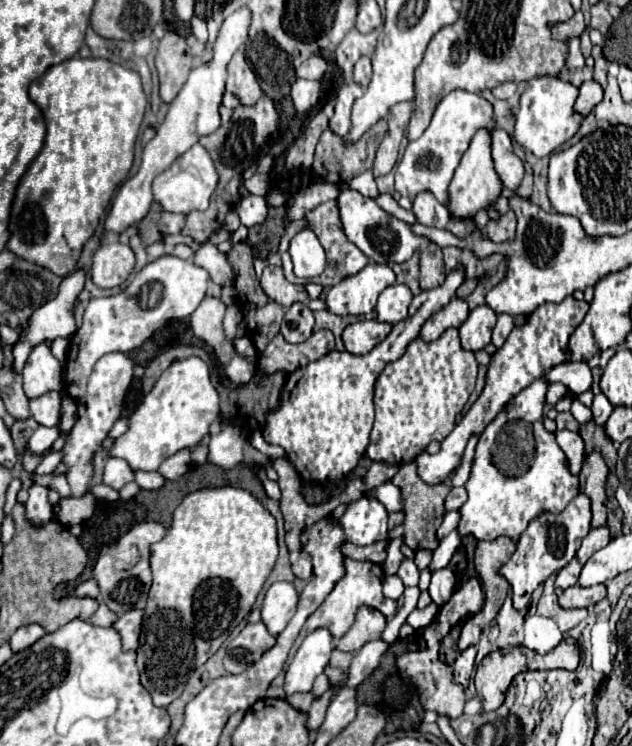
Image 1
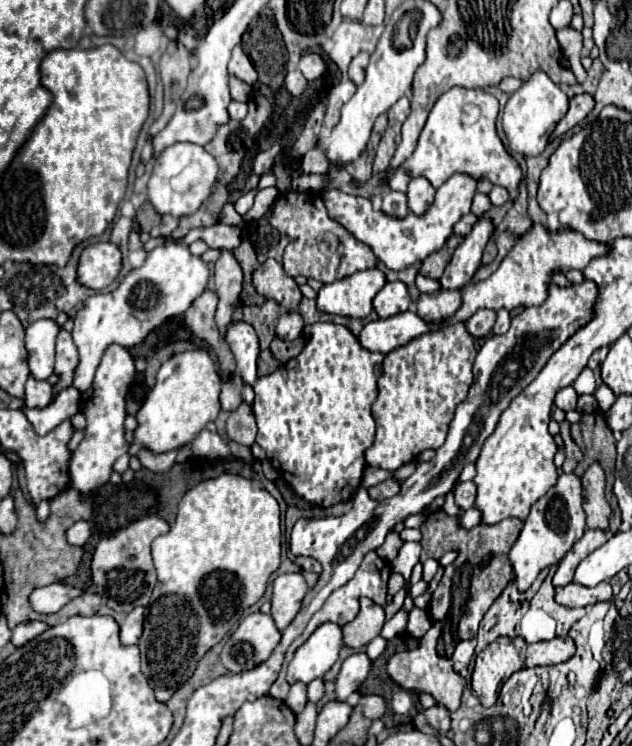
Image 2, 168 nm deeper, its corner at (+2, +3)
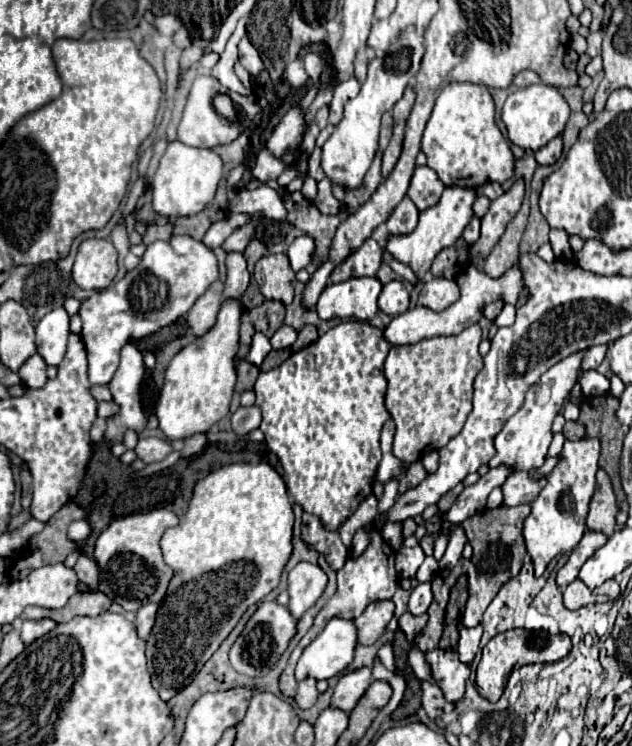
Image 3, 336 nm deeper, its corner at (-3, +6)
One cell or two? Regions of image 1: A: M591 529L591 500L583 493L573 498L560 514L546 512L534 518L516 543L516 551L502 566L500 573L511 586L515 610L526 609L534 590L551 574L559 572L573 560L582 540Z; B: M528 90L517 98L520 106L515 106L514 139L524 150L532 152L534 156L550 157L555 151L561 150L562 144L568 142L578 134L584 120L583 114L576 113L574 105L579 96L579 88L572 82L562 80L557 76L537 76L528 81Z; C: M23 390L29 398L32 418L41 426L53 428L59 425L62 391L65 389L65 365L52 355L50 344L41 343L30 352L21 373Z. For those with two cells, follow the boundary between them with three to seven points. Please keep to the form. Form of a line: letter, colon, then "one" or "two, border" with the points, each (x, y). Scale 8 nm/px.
A: one
B: one
C: two, border (61, 392), (52, 389), (38, 397), (29, 399)

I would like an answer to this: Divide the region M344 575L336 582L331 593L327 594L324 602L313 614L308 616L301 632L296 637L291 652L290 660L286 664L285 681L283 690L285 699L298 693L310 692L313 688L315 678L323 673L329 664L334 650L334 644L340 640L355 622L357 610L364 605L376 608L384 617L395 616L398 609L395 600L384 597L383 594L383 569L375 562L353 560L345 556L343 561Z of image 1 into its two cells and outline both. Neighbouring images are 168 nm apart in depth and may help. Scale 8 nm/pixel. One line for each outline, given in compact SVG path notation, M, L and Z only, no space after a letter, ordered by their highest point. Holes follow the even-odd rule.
M345 556L343 568L345 569L343 577L340 578L340 581L336 582L331 593L327 594L326 599L324 599L319 608L313 614L310 614L307 621L305 621L304 627L302 627L291 648L291 652L289 653L290 658L293 657L294 652L297 651L304 637L313 630L317 630L317 628L326 628L333 638L333 643L337 643L337 640L340 640L350 630L353 622L355 622L357 610L364 605L376 608L386 619L395 616L395 612L398 609L397 602L384 597L384 575L380 565L375 564L375 562L353 560L352 557Z
M317 628L305 636L284 669L285 699L310 692L315 678L323 673L334 652L333 638L326 628Z

